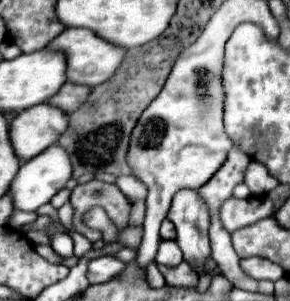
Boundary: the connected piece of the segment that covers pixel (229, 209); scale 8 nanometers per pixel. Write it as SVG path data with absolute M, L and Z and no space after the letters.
M230 197L220 209L220 219L226 231L232 233L234 229L252 225L272 213L274 213L274 205L268 197L248 197L248 199Z

